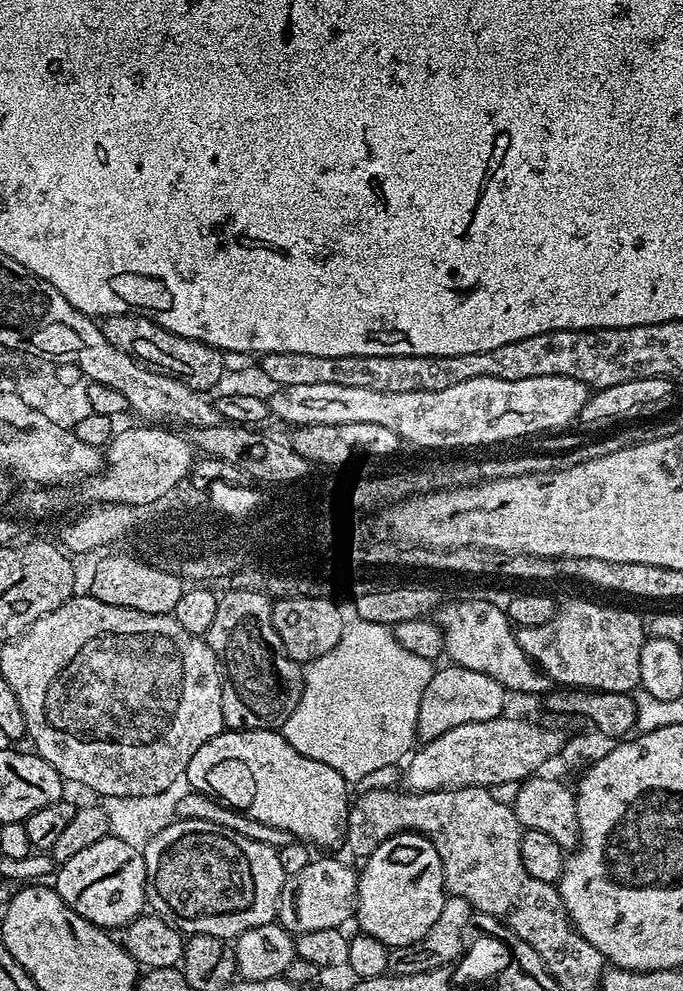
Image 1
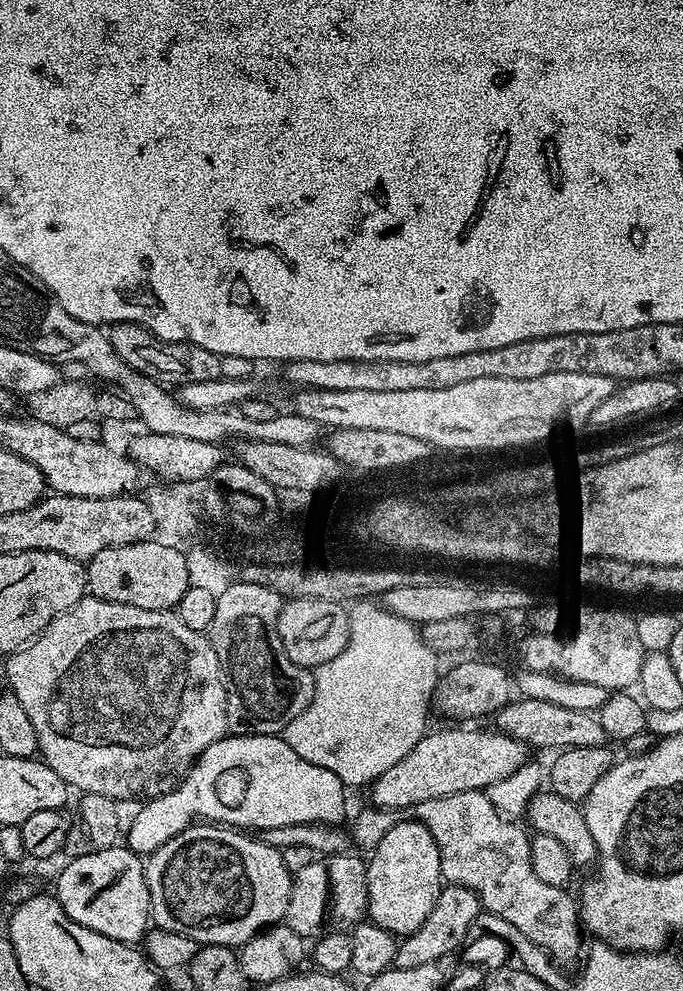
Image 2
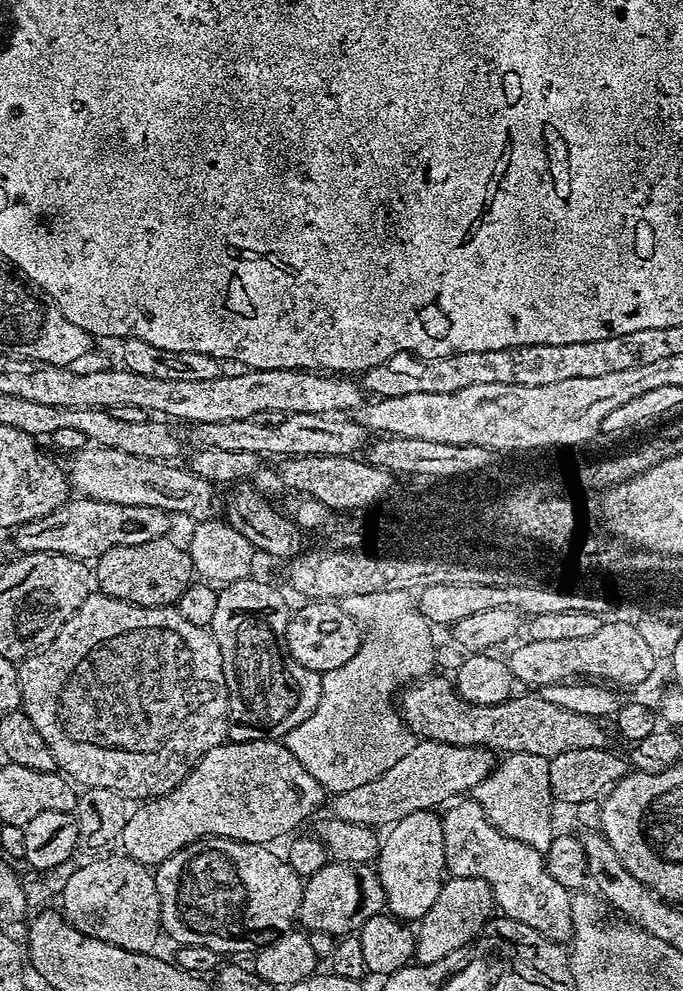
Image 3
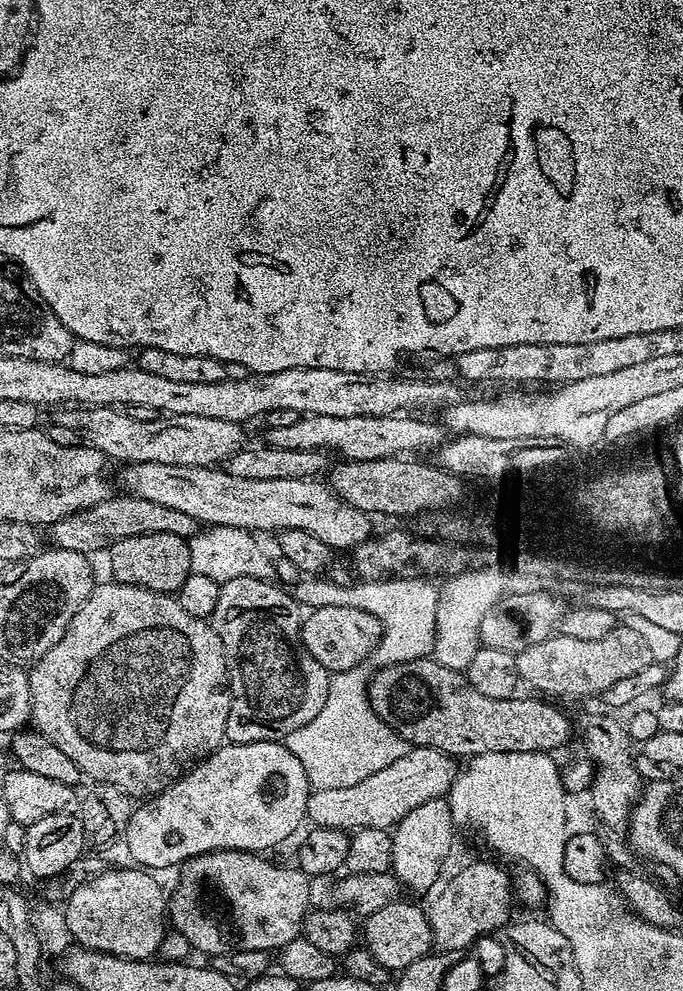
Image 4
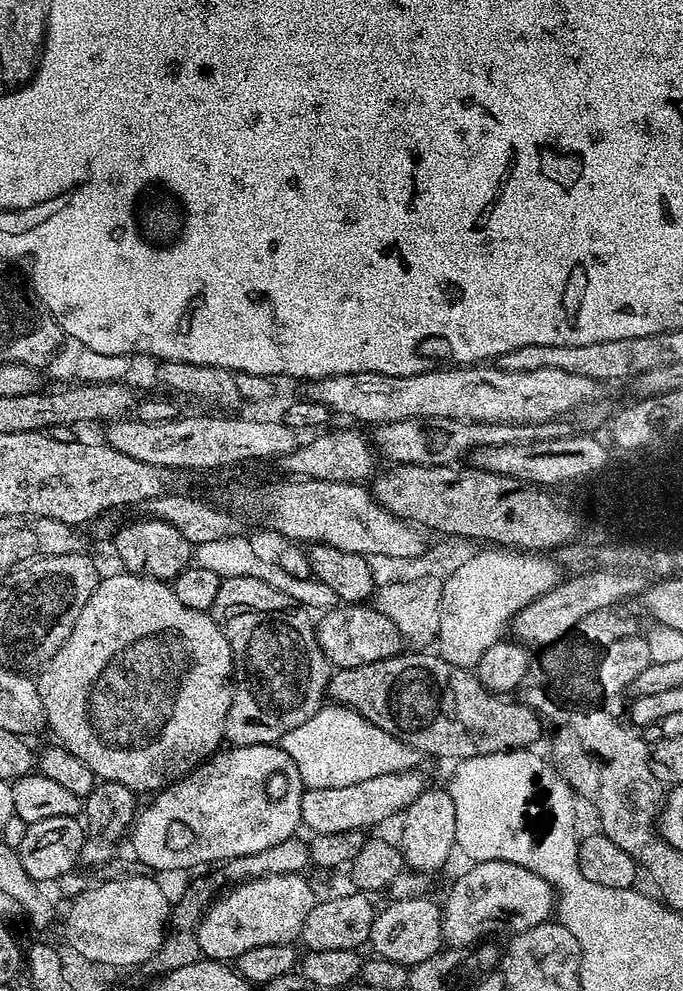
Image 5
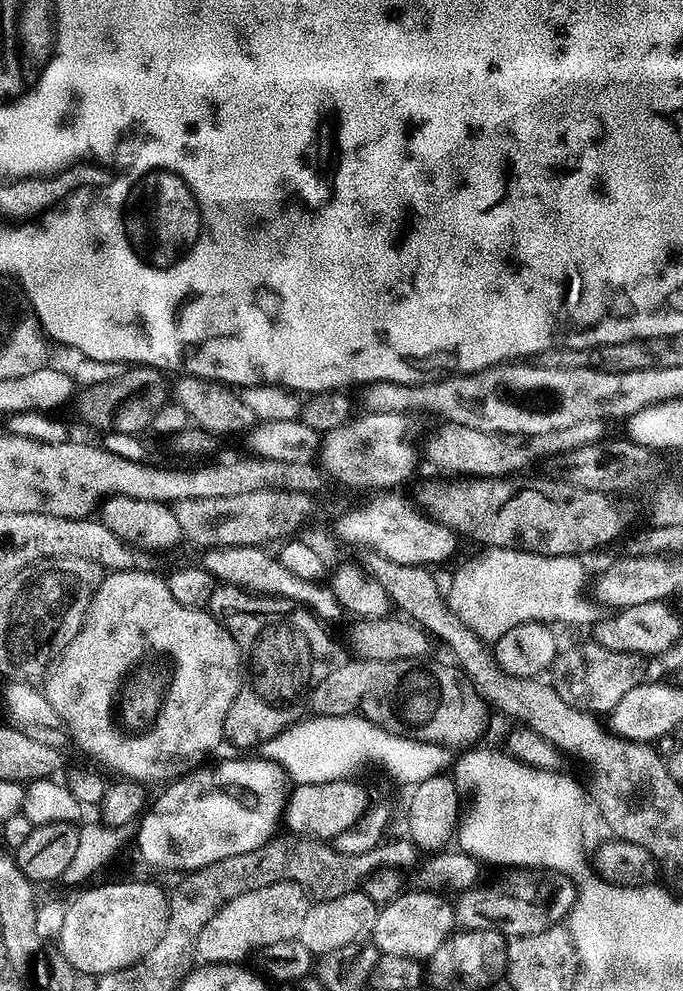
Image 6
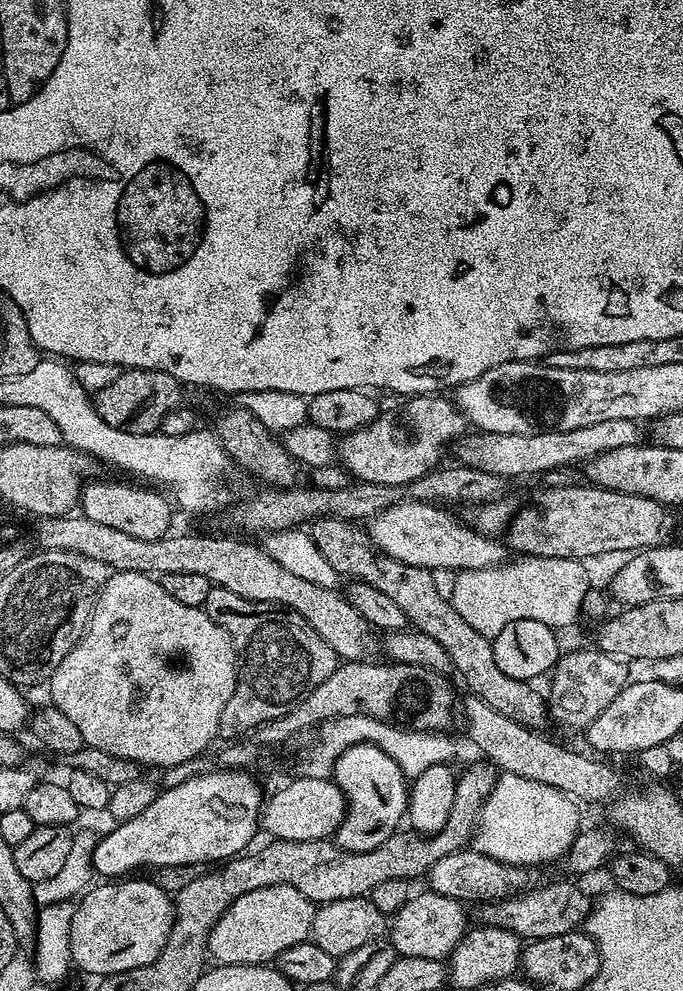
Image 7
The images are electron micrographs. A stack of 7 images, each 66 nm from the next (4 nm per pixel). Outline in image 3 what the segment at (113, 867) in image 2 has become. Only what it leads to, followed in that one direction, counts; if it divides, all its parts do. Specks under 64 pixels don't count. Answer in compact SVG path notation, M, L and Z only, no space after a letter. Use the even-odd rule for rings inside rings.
M129 856L94 858L88 866L71 875L62 895L62 915L84 936L122 946L122 950L151 953L156 935L161 935L160 903L156 877L145 865Z

